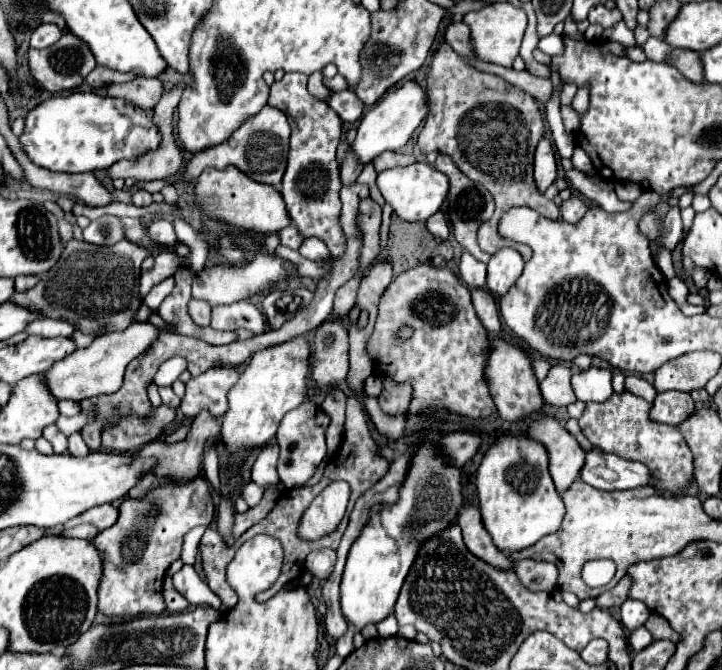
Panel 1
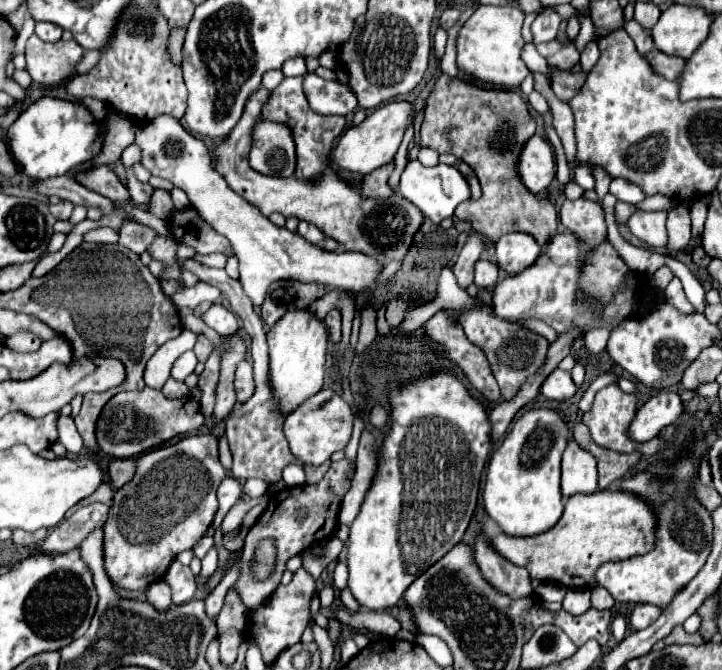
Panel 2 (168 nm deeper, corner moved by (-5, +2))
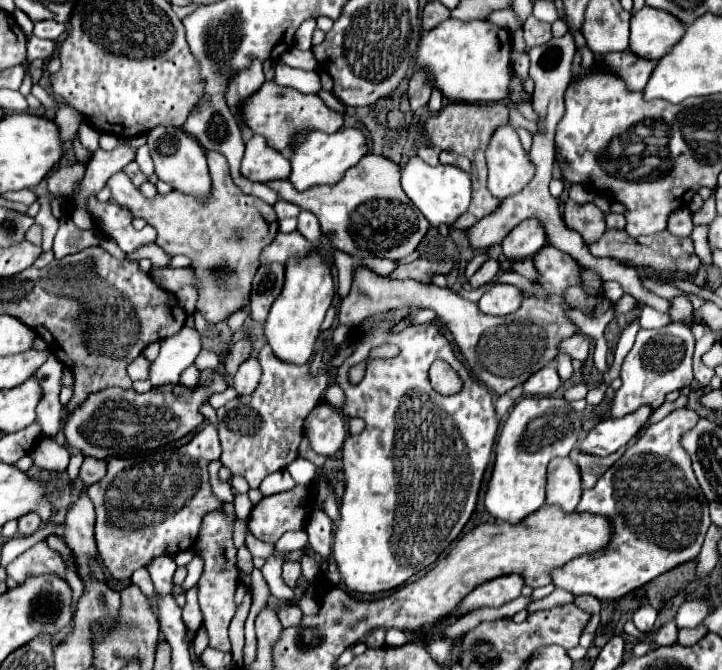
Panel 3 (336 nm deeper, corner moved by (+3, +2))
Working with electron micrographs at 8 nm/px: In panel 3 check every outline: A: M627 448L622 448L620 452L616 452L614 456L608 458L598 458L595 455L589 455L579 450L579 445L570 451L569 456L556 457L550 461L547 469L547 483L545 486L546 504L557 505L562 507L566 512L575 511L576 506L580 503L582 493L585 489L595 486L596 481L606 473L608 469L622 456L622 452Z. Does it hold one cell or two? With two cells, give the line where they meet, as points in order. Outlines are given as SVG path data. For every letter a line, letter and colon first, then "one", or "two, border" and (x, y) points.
A: two, border (568, 457), (579, 469), (581, 485), (584, 489)

